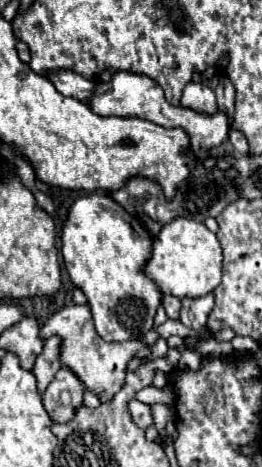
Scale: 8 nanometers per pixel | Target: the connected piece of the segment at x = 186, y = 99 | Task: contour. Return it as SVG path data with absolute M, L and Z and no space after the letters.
M187 83L183 89L181 105L189 107L193 111L199 111L199 113L215 113L217 111L215 93L203 83Z

